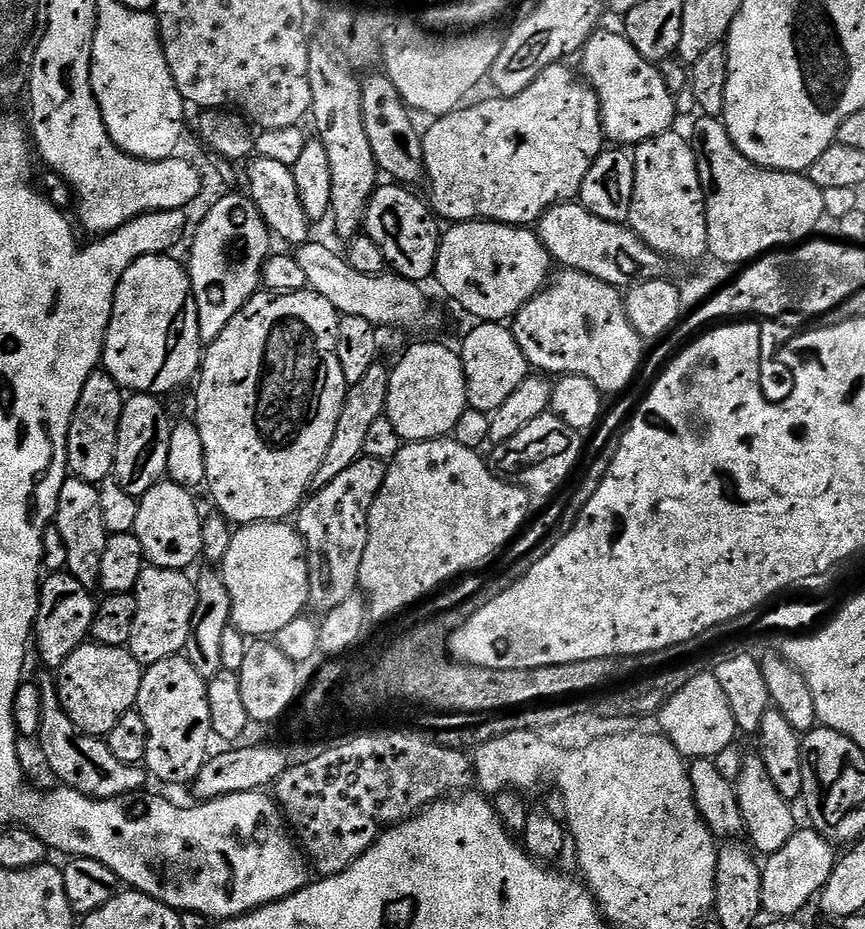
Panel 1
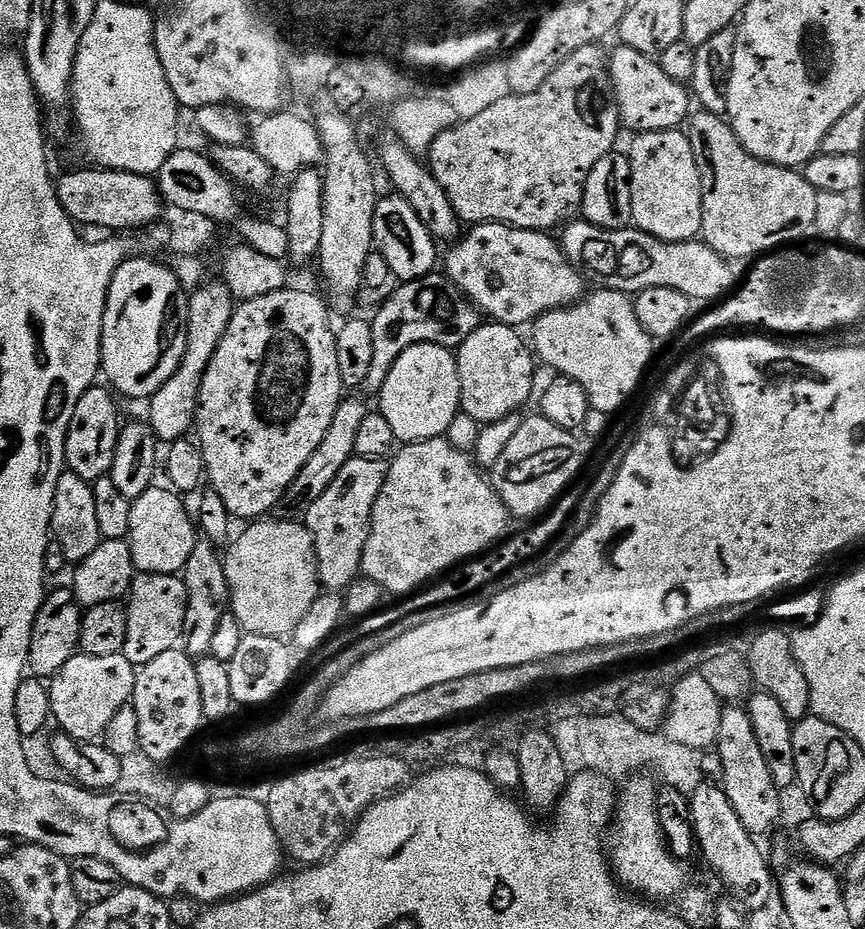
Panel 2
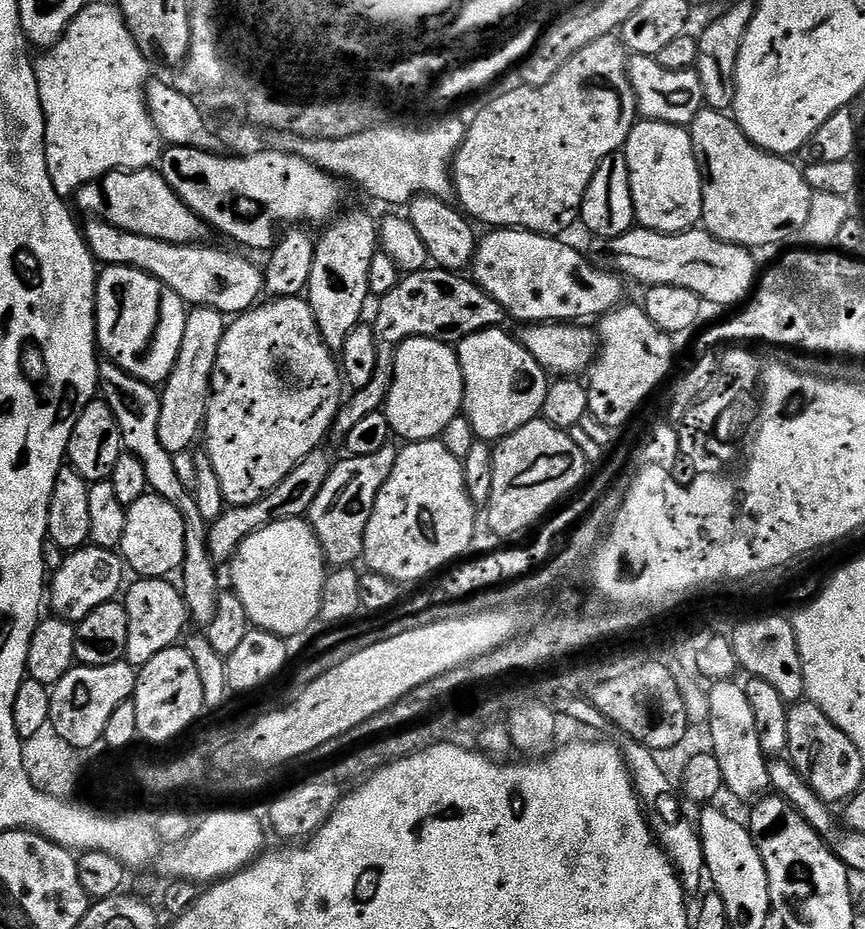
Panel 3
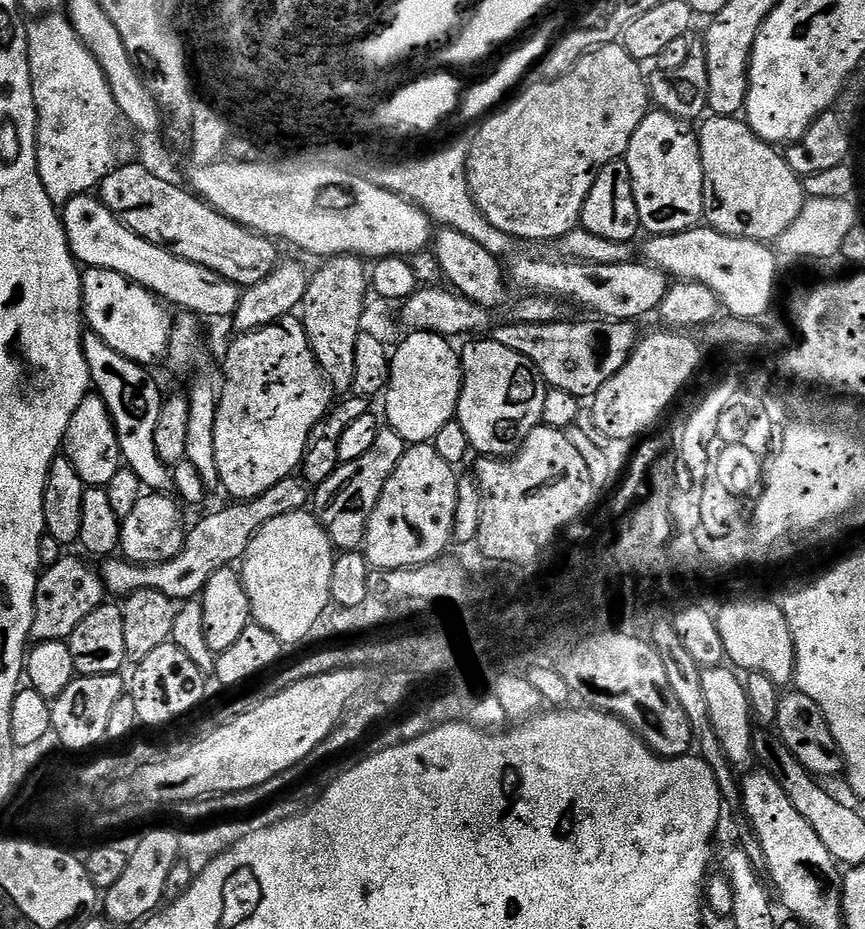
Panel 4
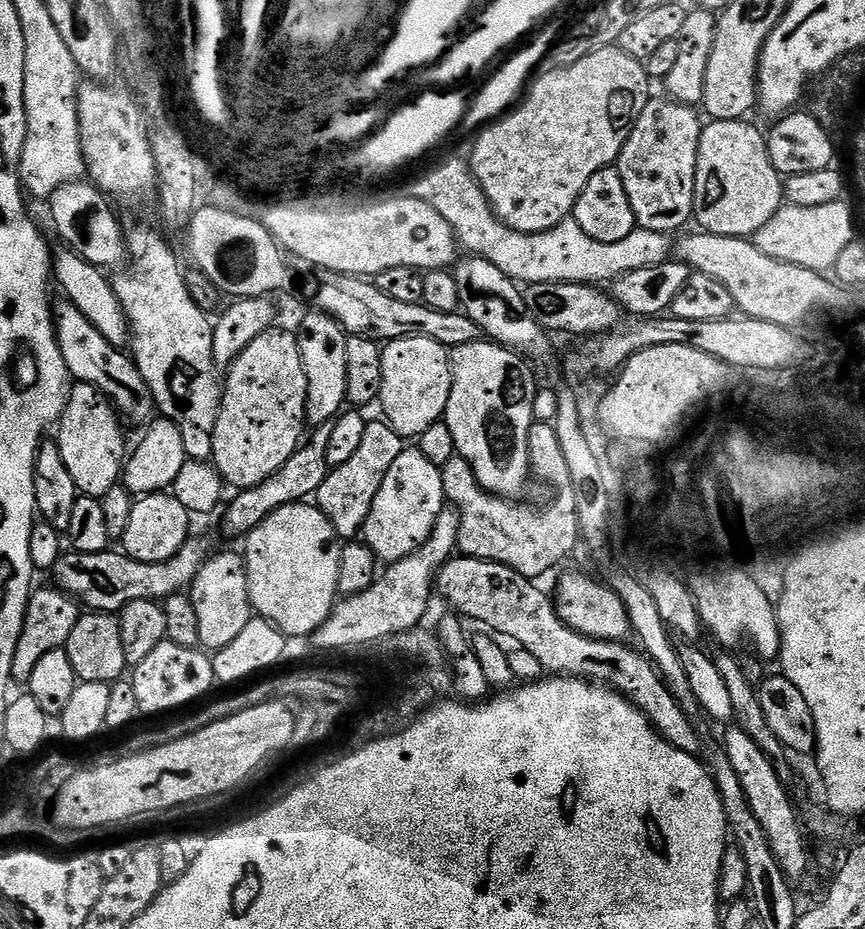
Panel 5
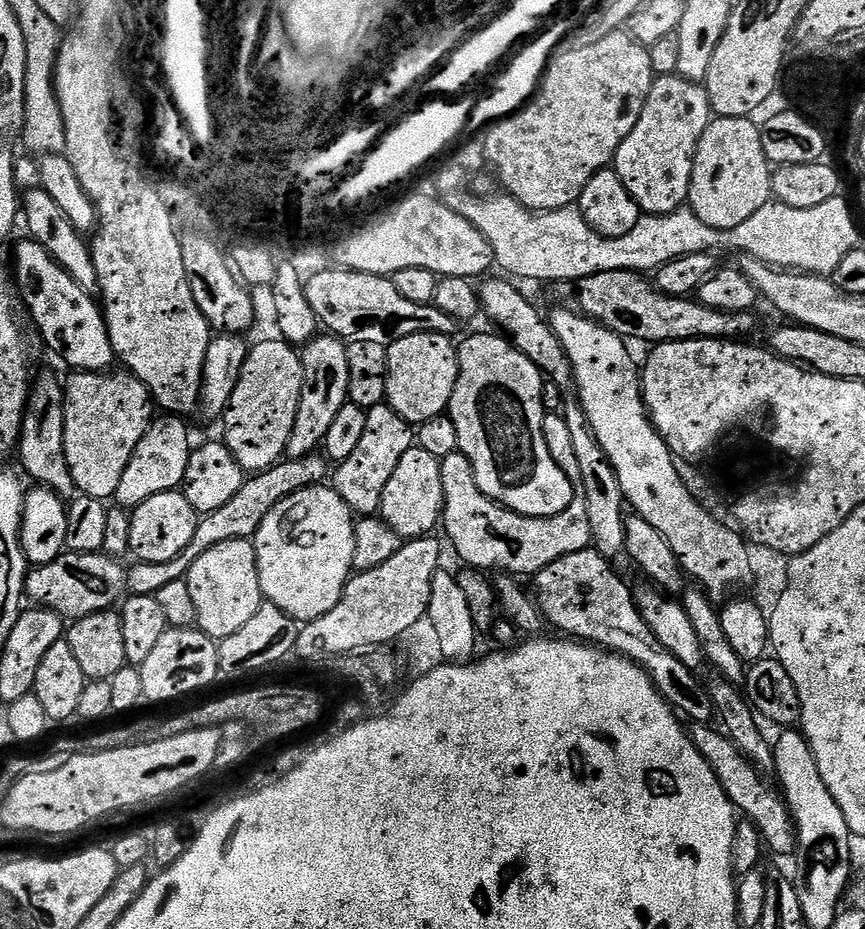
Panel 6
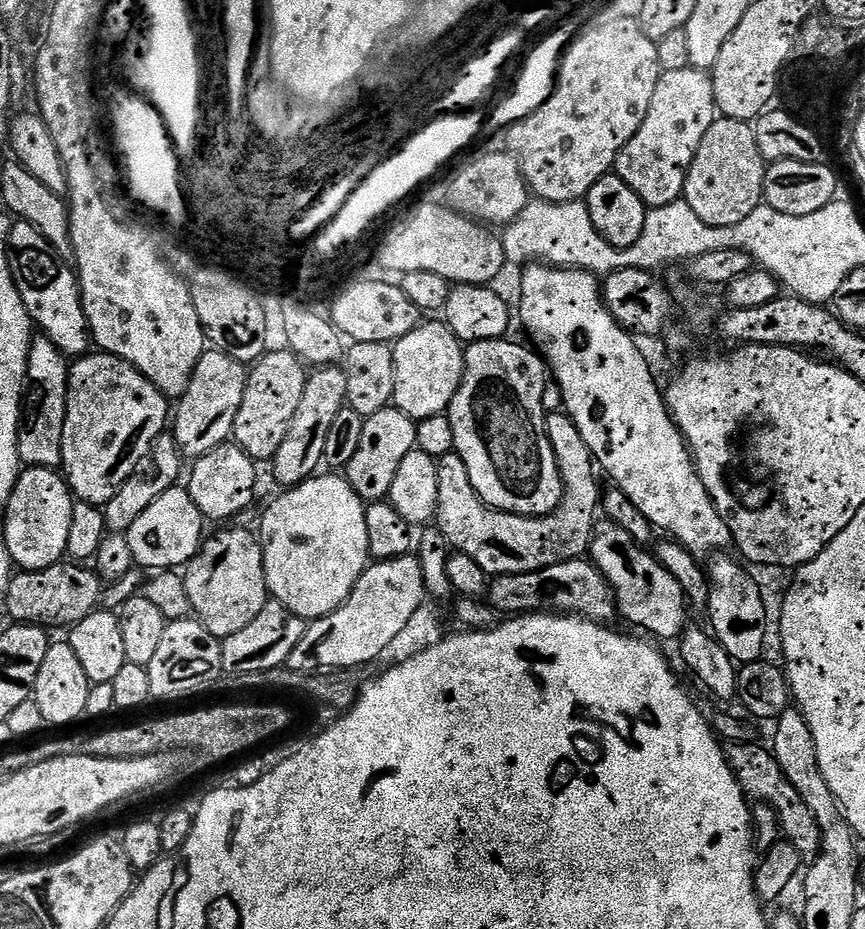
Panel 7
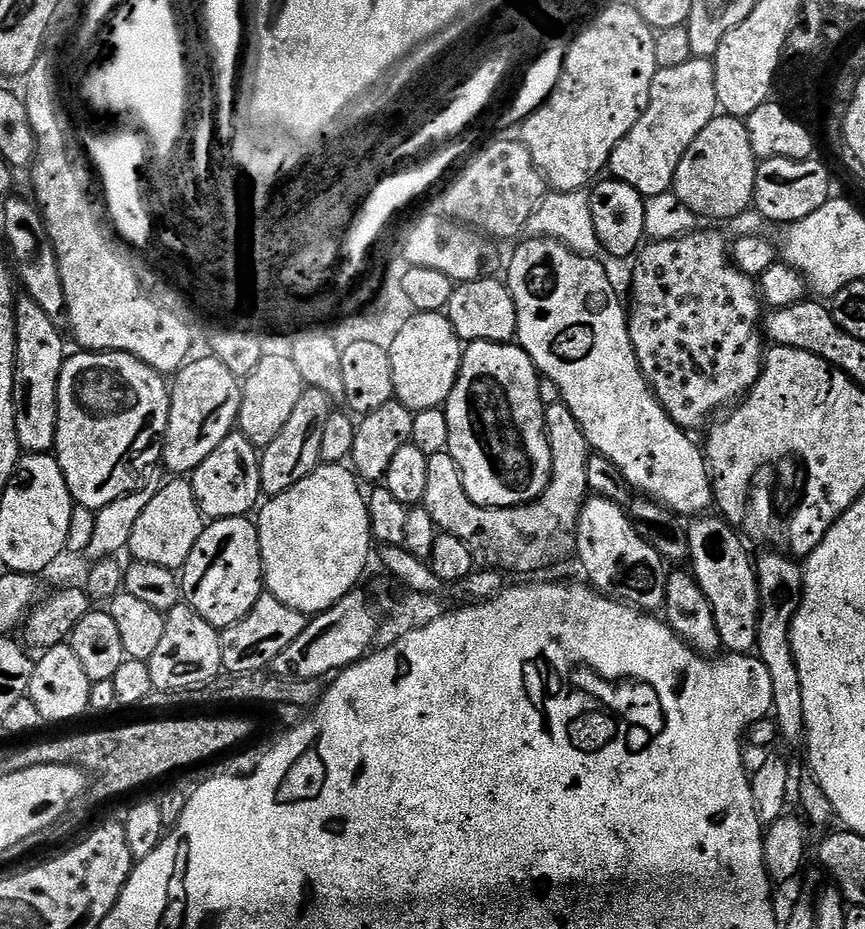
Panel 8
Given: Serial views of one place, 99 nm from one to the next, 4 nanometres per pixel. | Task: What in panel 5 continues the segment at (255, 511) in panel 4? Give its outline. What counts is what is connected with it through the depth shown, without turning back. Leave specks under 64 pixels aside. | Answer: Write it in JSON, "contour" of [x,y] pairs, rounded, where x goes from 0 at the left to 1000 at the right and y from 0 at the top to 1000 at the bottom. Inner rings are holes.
{"contour":[[[223,576],[215,584],[208,589],[206,596],[201,596],[201,601],[191,603],[188,607],[183,605],[160,605],[154,598],[145,596],[142,593],[126,592],[114,594],[113,596],[99,596],[98,594],[89,594],[79,592],[71,597],[69,604],[66,605],[62,612],[65,619],[64,628],[68,630],[73,636],[80,642],[87,642],[92,647],[98,656],[108,659],[128,659],[138,660],[139,656],[143,654],[150,648],[156,646],[179,646],[188,648],[194,643],[200,642],[202,637],[213,637],[221,634],[222,624],[229,618],[229,614],[240,602],[243,591],[240,586],[234,578]]]}

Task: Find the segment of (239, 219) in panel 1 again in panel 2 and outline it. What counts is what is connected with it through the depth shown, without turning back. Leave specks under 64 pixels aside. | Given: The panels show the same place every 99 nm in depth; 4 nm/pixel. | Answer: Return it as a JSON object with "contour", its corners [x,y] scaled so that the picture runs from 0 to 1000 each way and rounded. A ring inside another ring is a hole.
{"contour":[[[237,304],[217,319],[217,367],[215,381],[205,398],[173,428],[170,436],[170,455],[176,457],[176,466],[182,475],[198,476],[212,474],[223,464],[227,455],[227,441],[231,438],[231,417],[236,411],[243,390],[250,384],[252,372],[266,351],[266,342],[271,335],[268,313],[257,304]]]}

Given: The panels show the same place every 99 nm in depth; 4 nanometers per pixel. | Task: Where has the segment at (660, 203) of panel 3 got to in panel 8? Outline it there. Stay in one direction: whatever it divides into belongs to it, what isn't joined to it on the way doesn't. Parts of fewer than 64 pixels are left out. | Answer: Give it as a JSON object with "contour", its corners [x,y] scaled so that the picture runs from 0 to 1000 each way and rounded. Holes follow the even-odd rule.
{"contour":[[[801,62],[788,67],[788,71],[762,74],[751,97],[751,110],[742,127],[738,127],[738,131],[733,131],[733,140],[728,140],[728,144],[724,144],[724,149],[719,149],[714,157],[710,157],[708,169],[703,171],[702,184],[711,193],[724,196],[724,200],[733,200],[733,205],[738,205],[746,213],[773,206],[779,196],[779,187],[784,183],[784,174],[788,174],[788,166],[798,161],[798,153],[802,153],[802,149],[807,149],[807,144],[812,144],[812,140],[821,136],[828,124],[830,124],[828,71],[822,64]]]}

